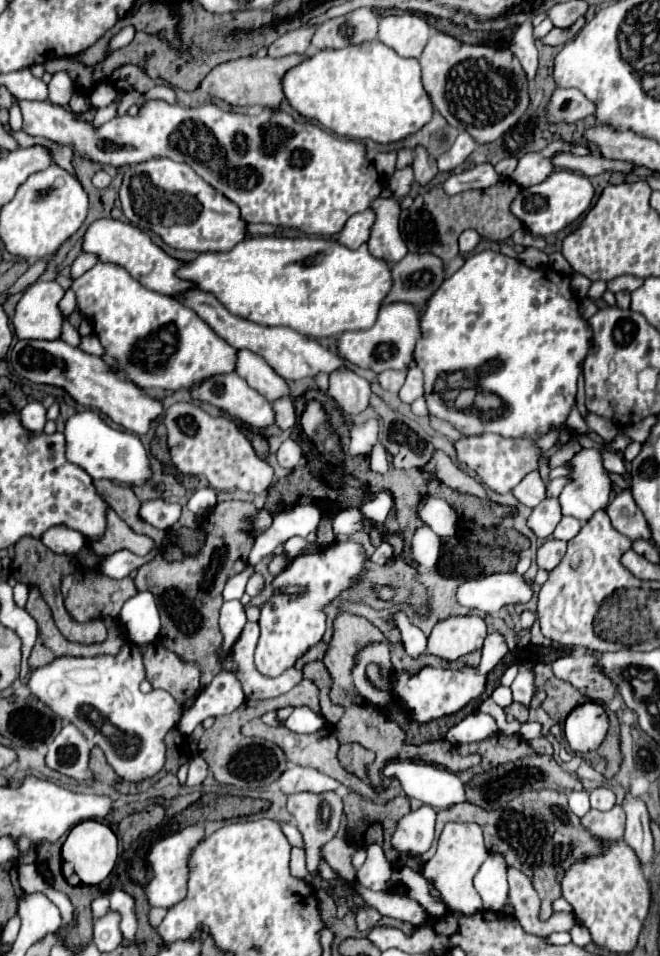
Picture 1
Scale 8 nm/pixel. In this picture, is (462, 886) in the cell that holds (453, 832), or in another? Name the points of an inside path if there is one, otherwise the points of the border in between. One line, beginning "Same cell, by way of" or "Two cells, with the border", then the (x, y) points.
Same cell, by way of (459, 857)

